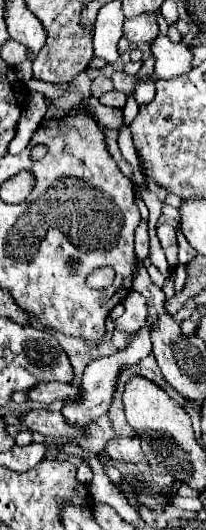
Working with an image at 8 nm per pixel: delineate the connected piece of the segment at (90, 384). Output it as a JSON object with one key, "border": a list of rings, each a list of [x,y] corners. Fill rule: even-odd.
{"border":[[[145,323],[139,331],[139,335],[133,339],[133,343],[111,355],[111,357],[101,357],[101,359],[95,359],[91,361],[87,367],[85,367],[85,373],[83,373],[83,379],[79,383],[79,399],[67,399],[67,403],[63,403],[63,417],[67,419],[67,423],[71,425],[79,425],[79,427],[89,427],[91,423],[95,423],[99,417],[103,417],[111,405],[111,397],[113,397],[113,389],[115,389],[115,379],[117,379],[117,373],[121,367],[127,367],[127,365],[133,365],[133,363],[139,363],[143,357],[147,357],[151,353],[151,341],[149,341],[149,323]]]}

